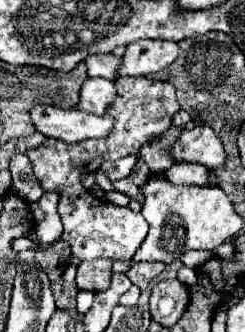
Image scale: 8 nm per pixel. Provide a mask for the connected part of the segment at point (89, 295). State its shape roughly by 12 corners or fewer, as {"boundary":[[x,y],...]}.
{"boundary":[[80,290],[76,299],[79,314],[85,314],[92,306],[94,294]]}

